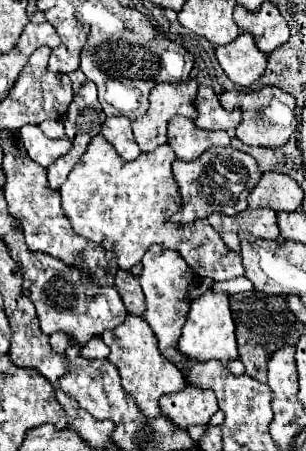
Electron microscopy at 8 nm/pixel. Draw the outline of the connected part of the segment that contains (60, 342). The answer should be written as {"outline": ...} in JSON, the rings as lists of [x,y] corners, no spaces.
{"outline":[[[62,331],[50,335],[50,345],[52,345],[52,349],[54,349],[56,353],[64,353],[66,347],[68,347],[68,343],[70,343],[70,337],[68,337],[66,333],[62,333]]]}

